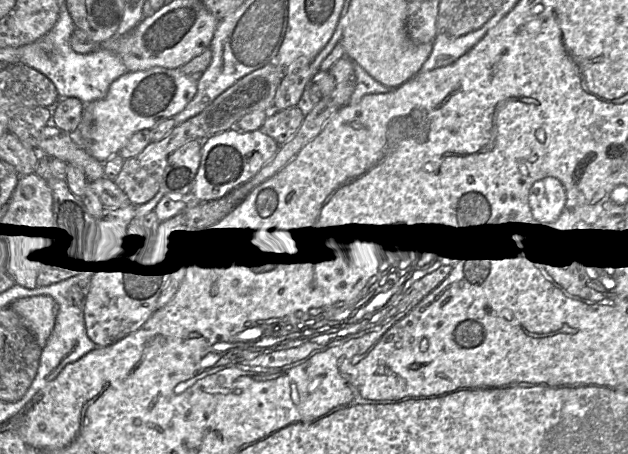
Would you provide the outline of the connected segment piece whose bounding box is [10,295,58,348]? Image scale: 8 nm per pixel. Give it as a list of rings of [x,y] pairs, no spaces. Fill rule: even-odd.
[[[39,295],[16,299],[10,307],[20,316],[38,345],[43,348],[55,325],[57,302],[48,295]]]

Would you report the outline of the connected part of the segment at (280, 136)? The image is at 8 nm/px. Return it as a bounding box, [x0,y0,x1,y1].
[259,106,305,145]

